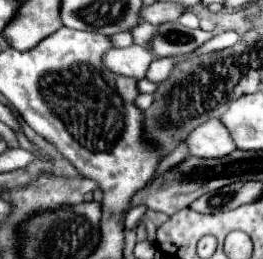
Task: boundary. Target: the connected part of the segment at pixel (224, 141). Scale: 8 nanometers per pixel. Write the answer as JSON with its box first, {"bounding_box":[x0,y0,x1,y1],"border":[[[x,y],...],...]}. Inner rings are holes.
{"bounding_box":[187,119,235,157],"border":[[[209,119],[195,127],[187,139],[187,149],[189,155],[193,157],[225,157],[231,151],[235,151],[235,143],[229,137],[229,131],[223,127],[219,119]]]}

